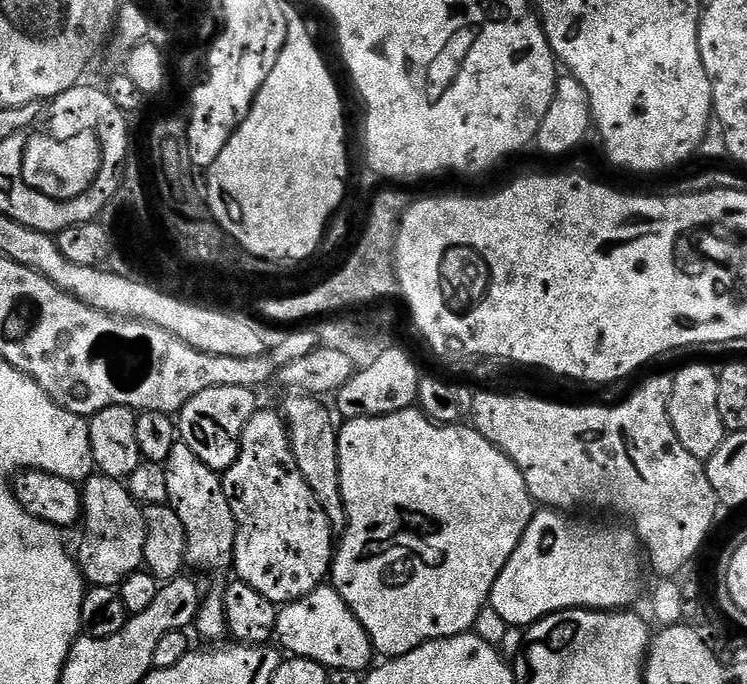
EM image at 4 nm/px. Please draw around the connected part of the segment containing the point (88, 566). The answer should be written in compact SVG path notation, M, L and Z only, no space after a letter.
M93 474L82 484L82 529L80 571L89 585L116 588L128 576L141 571L146 546L146 524L141 505L128 493L121 481Z

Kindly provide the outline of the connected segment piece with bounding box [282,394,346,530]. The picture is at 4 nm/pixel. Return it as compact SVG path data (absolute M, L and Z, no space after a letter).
M292 394L289 397L284 404L282 416L288 429L288 441L292 444L292 459L295 460L302 478L306 478L310 490L314 490L314 498L318 498L318 506L322 506L333 529L343 529L346 521L340 493L340 467L336 445L338 428L335 423L332 425L333 413L328 413L324 409L325 401L315 396Z

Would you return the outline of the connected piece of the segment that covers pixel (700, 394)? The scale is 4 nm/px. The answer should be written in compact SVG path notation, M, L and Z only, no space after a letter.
M688 364L673 378L668 398L668 417L674 426L674 434L678 434L682 446L686 446L694 458L707 462L716 453L718 446L722 446L726 433L722 414L718 414L718 372L715 367L712 369L704 364Z

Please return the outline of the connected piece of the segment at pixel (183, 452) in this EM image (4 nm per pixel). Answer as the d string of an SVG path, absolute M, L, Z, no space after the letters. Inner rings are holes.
M177 442L170 450L166 461L168 473L168 504L178 514L182 522L188 551L186 560L196 568L216 568L228 564L232 558L232 548L236 544L236 519L232 506L224 494L221 473L210 470L182 442Z

